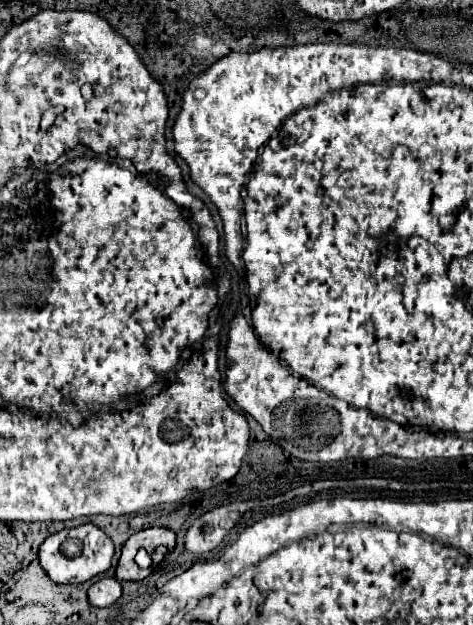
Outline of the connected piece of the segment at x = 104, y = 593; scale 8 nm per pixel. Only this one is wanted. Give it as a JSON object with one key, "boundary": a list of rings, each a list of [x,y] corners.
{"boundary":[[[101,579],[89,587],[87,595],[93,607],[109,607],[121,597],[121,585],[117,579]]]}

